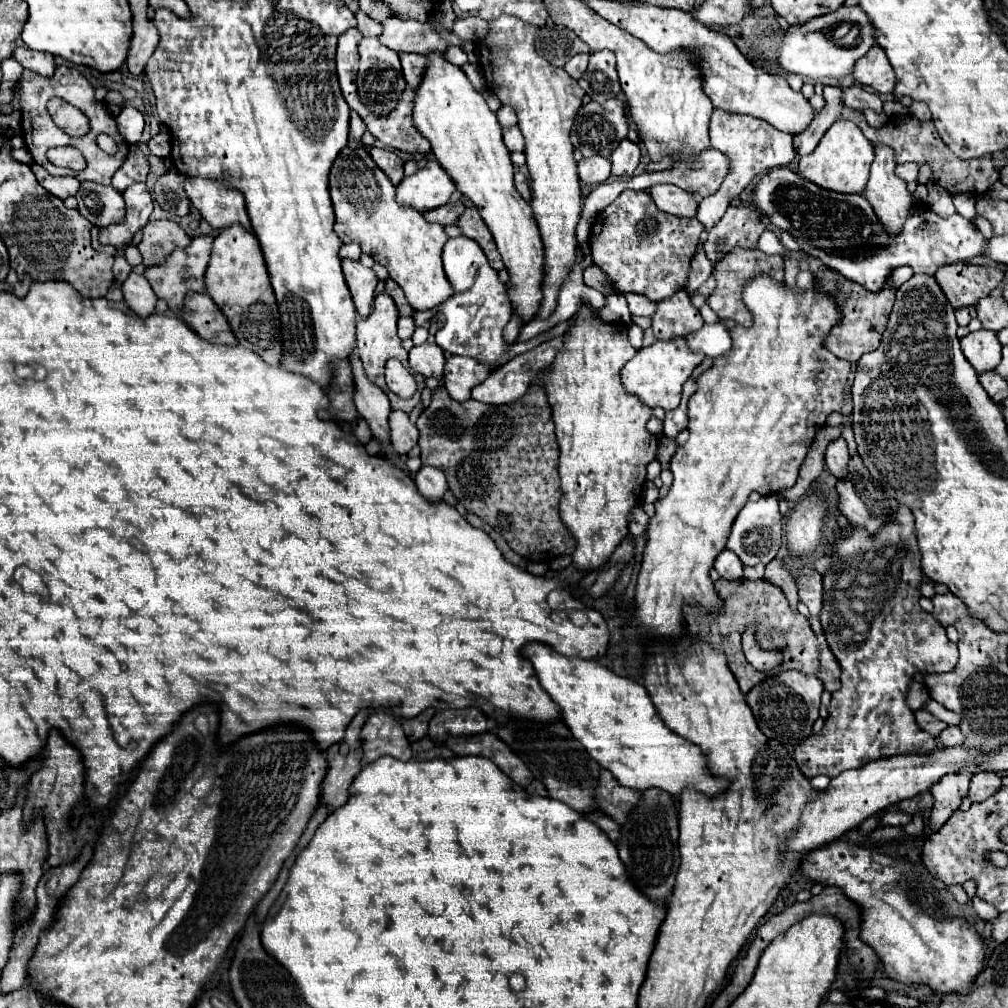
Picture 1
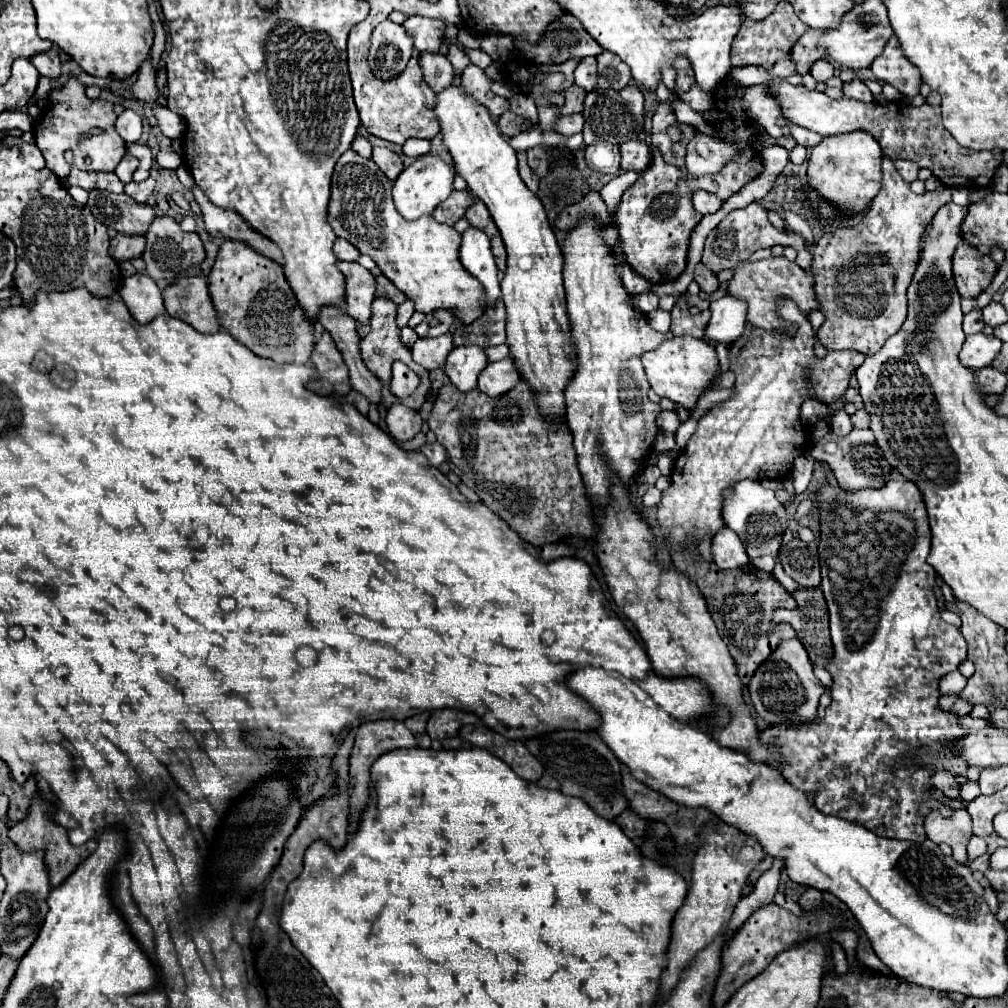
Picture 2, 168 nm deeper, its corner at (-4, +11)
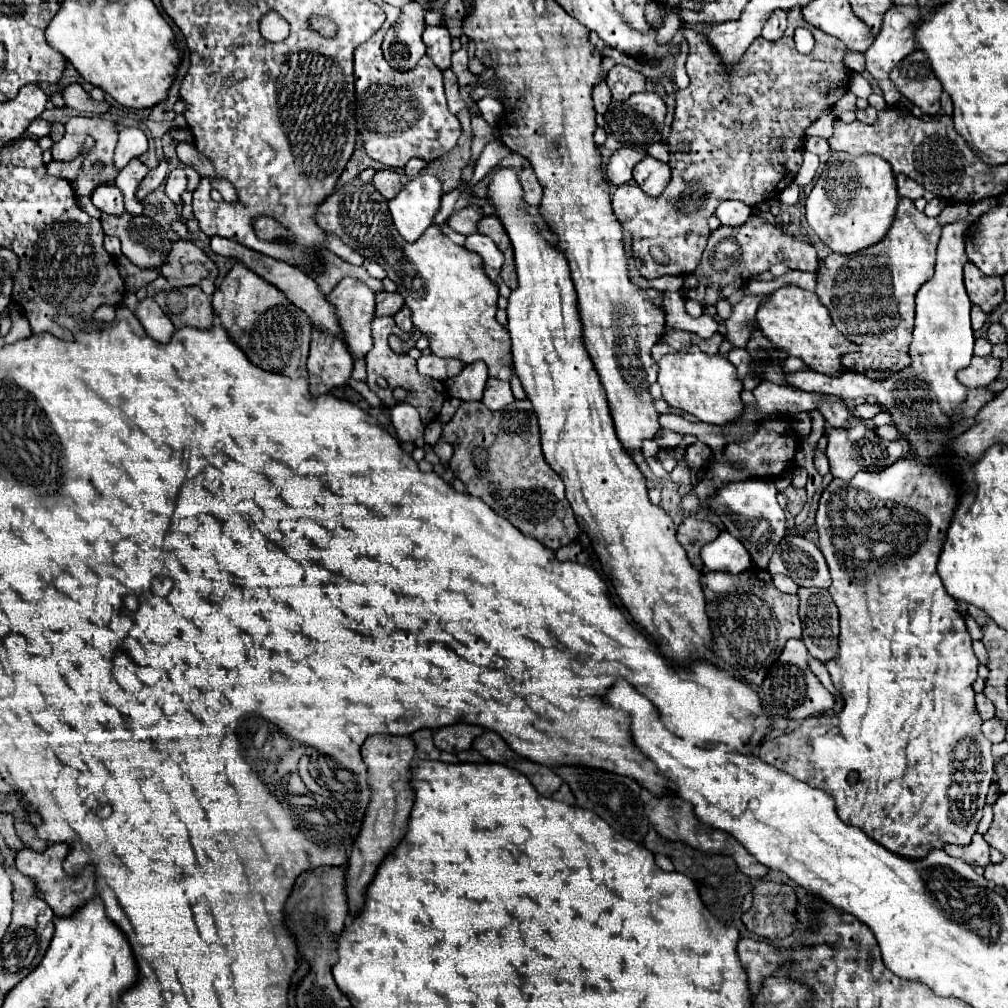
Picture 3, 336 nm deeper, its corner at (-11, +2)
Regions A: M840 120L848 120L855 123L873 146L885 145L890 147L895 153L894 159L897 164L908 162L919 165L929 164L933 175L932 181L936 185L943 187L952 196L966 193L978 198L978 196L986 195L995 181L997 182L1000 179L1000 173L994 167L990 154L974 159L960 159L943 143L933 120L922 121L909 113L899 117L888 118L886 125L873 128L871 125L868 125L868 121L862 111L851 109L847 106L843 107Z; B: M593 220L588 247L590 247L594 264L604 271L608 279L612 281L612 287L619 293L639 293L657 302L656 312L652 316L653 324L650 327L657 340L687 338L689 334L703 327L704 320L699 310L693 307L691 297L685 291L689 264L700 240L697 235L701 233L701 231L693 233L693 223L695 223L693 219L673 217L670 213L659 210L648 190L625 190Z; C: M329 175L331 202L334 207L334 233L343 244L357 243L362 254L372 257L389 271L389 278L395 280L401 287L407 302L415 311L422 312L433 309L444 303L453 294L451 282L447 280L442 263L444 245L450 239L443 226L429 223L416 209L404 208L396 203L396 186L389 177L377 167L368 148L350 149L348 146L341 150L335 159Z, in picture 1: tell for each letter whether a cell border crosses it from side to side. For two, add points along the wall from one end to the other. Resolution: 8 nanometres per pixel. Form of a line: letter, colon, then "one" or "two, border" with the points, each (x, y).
A: one
B: two, border (684, 290), (680, 289), (671, 296), (657, 302)
C: one

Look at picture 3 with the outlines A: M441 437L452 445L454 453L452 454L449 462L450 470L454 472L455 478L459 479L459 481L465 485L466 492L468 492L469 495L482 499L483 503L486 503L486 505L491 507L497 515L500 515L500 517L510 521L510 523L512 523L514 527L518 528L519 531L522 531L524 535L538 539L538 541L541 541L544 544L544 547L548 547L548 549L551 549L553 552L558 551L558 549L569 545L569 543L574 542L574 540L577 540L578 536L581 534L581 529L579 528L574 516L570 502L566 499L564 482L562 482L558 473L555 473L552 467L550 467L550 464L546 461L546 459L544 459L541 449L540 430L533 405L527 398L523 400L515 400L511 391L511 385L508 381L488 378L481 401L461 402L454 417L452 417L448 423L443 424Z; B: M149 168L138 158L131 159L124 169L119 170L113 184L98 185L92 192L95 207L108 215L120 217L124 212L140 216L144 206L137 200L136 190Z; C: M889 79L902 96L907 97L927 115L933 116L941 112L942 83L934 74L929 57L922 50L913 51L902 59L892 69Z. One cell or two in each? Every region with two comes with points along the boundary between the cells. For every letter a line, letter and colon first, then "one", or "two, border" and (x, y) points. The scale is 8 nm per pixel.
A: two, border (514, 400), (494, 411), (480, 402)
B: two, border (112, 184), (121, 193), (126, 211)
C: one

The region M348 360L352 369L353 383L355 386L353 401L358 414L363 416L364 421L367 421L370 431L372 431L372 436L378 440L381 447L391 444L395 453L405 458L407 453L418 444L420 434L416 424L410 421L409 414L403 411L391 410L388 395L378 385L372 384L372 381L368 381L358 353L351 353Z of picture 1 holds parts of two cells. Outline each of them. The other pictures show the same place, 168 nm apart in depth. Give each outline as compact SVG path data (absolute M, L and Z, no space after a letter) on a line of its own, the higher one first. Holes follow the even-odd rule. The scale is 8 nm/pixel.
M351 353L348 360L355 386L353 394L355 408L358 414L363 416L364 421L367 421L372 436L378 440L381 447L385 447L390 444L389 414L392 411L388 395L378 385L368 381L358 353Z
M392 410L389 414L390 444L395 453L405 458L417 444L420 437L416 424L410 421L409 414Z

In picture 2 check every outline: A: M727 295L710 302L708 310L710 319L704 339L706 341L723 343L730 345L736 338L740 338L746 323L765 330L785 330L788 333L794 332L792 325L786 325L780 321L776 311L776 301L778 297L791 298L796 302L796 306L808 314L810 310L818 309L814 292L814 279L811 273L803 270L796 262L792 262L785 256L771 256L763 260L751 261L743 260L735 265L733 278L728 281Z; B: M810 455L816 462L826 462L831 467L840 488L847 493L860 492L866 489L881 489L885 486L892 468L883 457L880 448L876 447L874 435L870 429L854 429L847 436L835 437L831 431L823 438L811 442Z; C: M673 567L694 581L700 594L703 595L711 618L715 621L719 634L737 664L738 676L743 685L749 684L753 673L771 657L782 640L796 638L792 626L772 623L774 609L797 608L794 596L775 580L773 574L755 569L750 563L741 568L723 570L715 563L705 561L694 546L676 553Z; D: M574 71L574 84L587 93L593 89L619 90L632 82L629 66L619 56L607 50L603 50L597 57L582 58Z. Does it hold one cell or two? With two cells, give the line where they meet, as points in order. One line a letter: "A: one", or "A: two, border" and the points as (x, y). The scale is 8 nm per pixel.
A: two, border (727, 295), (730, 294), (738, 297), (746, 303), (745, 317), (747, 321)
B: one
C: one
D: two, border (596, 57), (597, 73), (596, 88)

